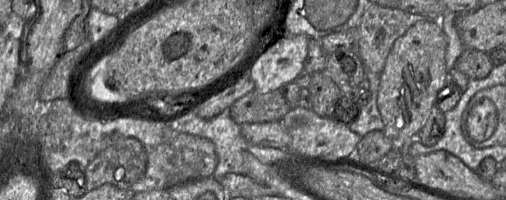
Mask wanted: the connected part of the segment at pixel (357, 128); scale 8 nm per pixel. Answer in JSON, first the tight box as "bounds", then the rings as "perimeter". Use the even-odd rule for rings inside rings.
{"bounds":[348,69,385,137],"perimeter":[[[366,69],[366,77],[370,83],[370,96],[360,108],[357,118],[348,125],[351,131],[359,134],[361,137],[371,131],[383,131],[385,127],[377,107],[380,74],[375,74]]]}

